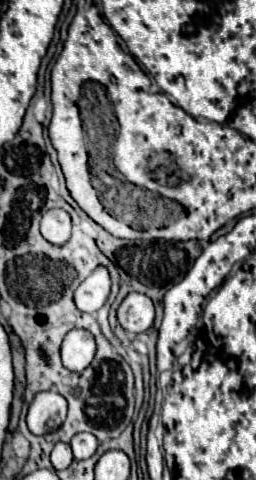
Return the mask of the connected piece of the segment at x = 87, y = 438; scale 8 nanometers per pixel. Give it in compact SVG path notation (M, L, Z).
M88 432L74 434L72 440L70 440L70 448L72 448L72 454L74 454L76 460L90 458L96 452L96 446L98 446L96 436L94 434L88 434Z

